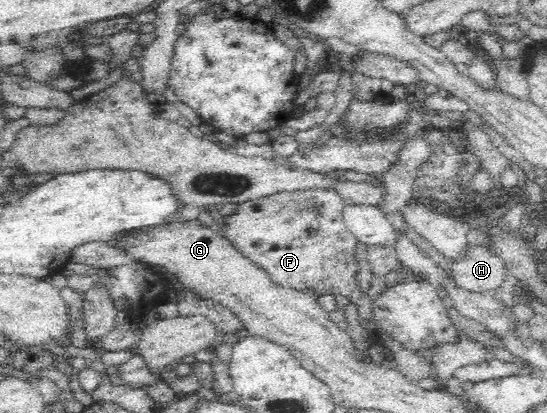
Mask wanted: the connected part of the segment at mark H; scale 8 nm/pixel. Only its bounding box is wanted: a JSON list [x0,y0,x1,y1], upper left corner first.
[451,246,509,293]

